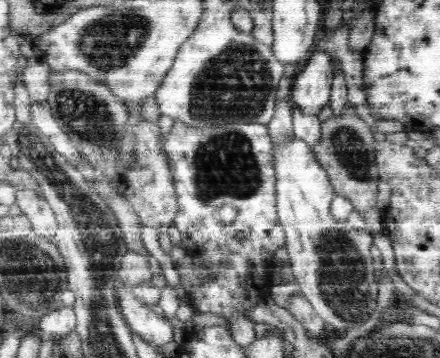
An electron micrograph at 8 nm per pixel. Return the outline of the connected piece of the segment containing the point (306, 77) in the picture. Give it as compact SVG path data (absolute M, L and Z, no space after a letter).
M314 49L303 70L292 79L289 92L292 106L297 105L301 111L311 115L319 114L330 102L333 80L331 64L332 56L320 49Z

